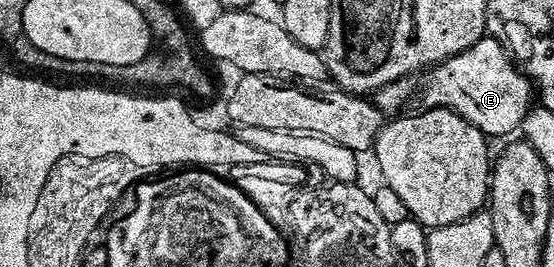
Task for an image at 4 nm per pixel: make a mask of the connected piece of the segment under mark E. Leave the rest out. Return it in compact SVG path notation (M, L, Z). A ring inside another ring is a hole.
M485 37L470 45L462 53L451 55L443 63L435 64L431 69L415 77L404 75L400 79L395 79L393 83L388 83L375 92L374 102L385 117L396 117L401 112L419 113L432 111L436 107L446 107L449 111L458 113L458 117L473 123L486 137L493 137L492 135L508 135L519 128L529 107L533 106L534 88L528 76L523 74L510 58L503 42L495 37Z

